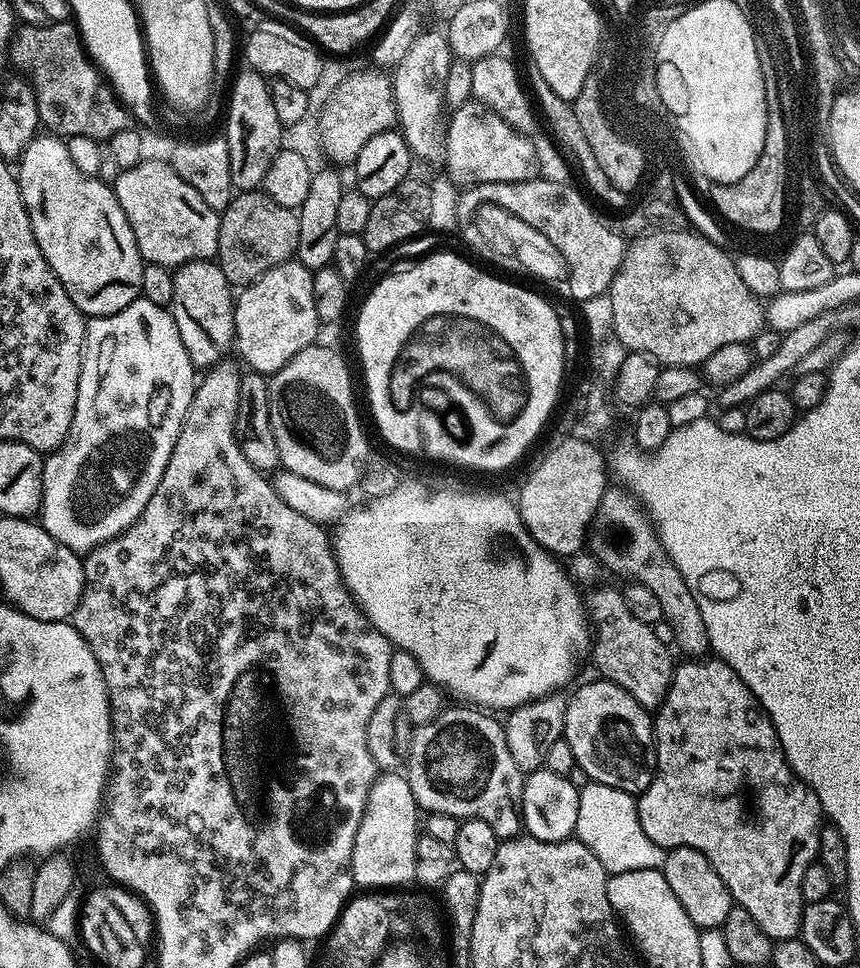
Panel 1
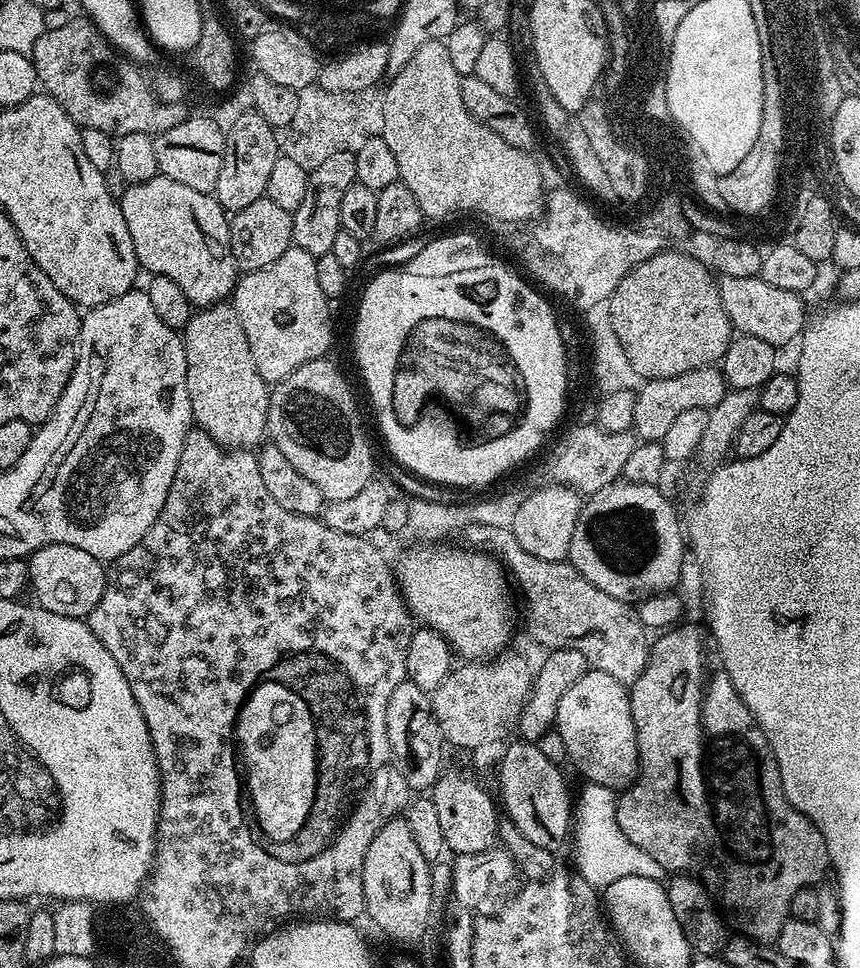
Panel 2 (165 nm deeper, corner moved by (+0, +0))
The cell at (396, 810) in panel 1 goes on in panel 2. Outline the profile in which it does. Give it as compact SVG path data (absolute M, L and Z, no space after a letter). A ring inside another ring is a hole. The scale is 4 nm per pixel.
M387 819L381 825L367 846L360 877L367 917L384 935L402 944L425 939L431 921L432 869L418 849L405 819Z

